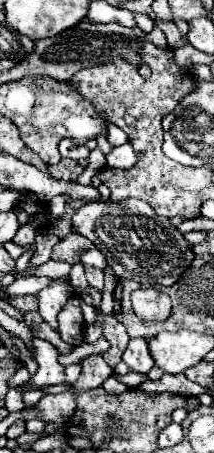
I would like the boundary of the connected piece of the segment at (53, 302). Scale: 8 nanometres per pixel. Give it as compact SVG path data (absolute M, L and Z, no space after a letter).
M55 280L49 288L41 290L37 294L37 300L39 300L39 312L43 316L43 320L57 330L57 314L59 314L59 308L65 306L65 300L73 294L73 286L67 282L67 280Z

